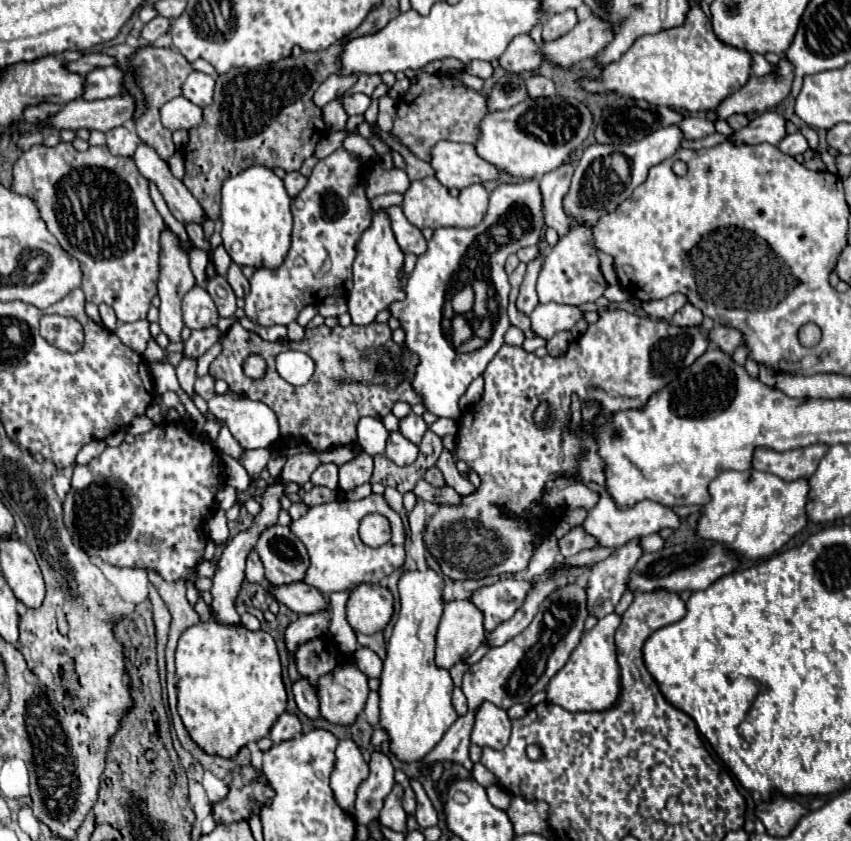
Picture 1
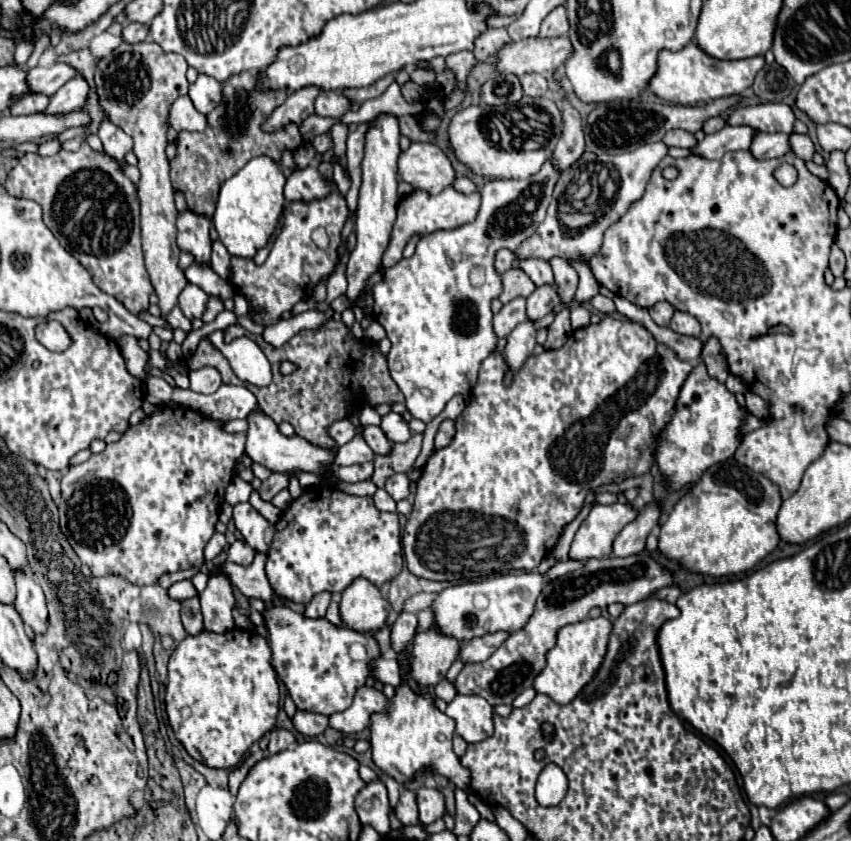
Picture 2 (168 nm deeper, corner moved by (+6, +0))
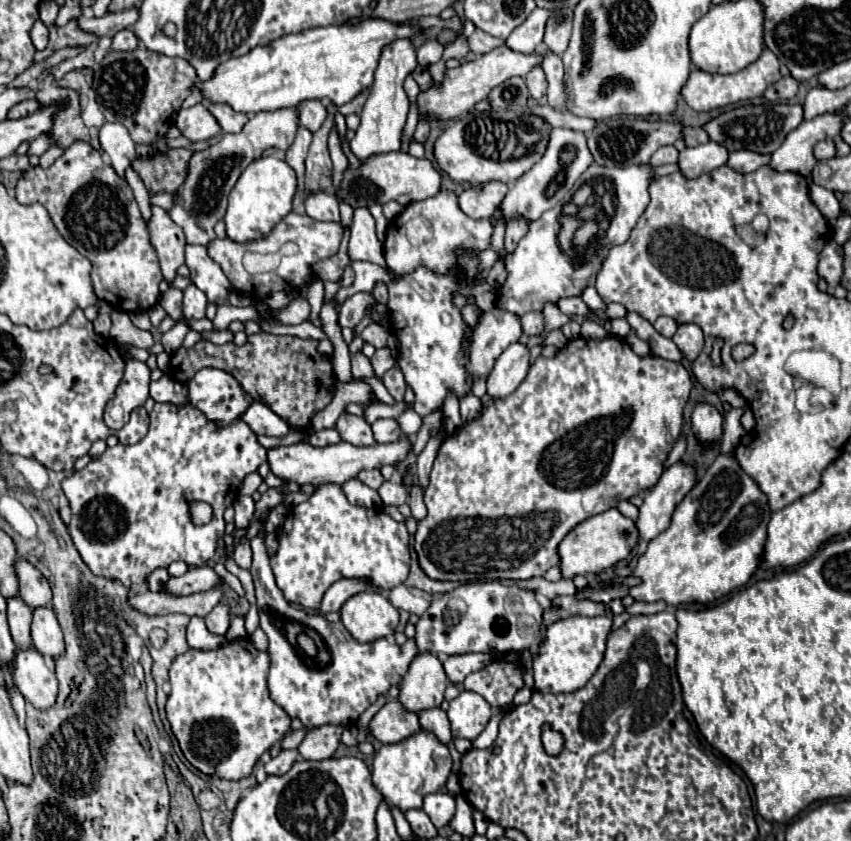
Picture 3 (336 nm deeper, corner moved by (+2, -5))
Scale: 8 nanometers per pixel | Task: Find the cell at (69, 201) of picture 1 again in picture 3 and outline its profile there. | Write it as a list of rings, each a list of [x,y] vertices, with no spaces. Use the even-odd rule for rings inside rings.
[[[72,143],[52,167],[34,167],[24,173],[16,185],[16,199],[22,205],[42,203],[62,237],[90,259],[90,277],[98,299],[126,313],[146,311],[158,303],[158,283],[162,281],[158,255],[150,247],[150,235],[132,189],[88,143]]]

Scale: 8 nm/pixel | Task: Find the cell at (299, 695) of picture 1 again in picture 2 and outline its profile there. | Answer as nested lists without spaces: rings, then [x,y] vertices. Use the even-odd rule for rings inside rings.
[[[298,710],[292,718],[296,730],[300,734],[306,734],[306,736],[318,736],[320,732],[324,732],[324,728],[328,726],[328,716],[324,714],[310,714],[310,712],[304,712],[304,710]]]

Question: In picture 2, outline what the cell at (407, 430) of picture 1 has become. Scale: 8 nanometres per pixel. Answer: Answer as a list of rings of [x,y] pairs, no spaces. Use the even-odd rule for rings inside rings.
[[[390,412],[386,416],[382,416],[382,424],[380,428],[384,430],[384,434],[392,440],[392,442],[406,442],[412,434],[410,434],[410,428],[406,426],[406,420],[396,414],[396,412]]]

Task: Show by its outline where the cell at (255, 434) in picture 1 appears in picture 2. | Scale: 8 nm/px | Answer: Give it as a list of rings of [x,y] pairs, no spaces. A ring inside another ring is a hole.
[[[252,410],[246,416],[246,422],[248,422],[248,430],[246,430],[246,454],[254,462],[270,468],[272,472],[296,472],[298,470],[298,472],[320,474],[324,466],[334,464],[334,450],[324,450],[320,446],[314,446],[314,444],[306,442],[300,436],[286,438],[284,434],[280,434],[278,424],[270,416],[266,416],[264,412],[260,412],[260,410]]]

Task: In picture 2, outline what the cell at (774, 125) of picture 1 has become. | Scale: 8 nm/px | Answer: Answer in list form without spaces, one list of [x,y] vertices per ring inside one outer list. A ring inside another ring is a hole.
[[[726,126],[714,134],[708,134],[702,142],[698,142],[692,152],[710,160],[722,158],[732,150],[748,150],[758,130],[752,126]]]

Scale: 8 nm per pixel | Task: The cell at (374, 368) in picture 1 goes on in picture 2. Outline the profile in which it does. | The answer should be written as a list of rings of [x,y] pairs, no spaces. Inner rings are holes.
[[[328,320],[318,330],[302,330],[302,332],[298,332],[294,338],[290,338],[278,350],[272,348],[270,344],[266,344],[262,340],[262,336],[250,334],[240,324],[232,324],[232,326],[228,326],[224,330],[224,340],[226,342],[232,342],[232,340],[236,340],[240,336],[252,338],[262,348],[266,358],[270,360],[272,372],[274,372],[274,378],[272,378],[270,386],[258,388],[258,386],[252,386],[248,382],[240,382],[234,376],[226,356],[220,350],[212,348],[206,338],[200,342],[198,350],[186,362],[188,368],[190,370],[198,370],[198,368],[204,368],[204,366],[212,366],[212,368],[216,368],[222,374],[222,382],[224,384],[244,384],[256,396],[258,408],[264,410],[264,414],[268,414],[276,424],[282,424],[282,422],[292,424],[296,434],[300,438],[306,438],[314,446],[322,446],[326,450],[334,448],[334,440],[330,438],[330,434],[326,434],[326,428],[330,428],[334,420],[348,418],[352,408],[360,408],[364,404],[376,408],[380,404],[404,402],[402,392],[398,390],[396,382],[388,374],[386,356],[378,350],[378,344],[356,340],[352,336],[350,328],[346,328],[344,324],[338,324],[336,320]],[[282,360],[296,362],[298,370],[294,374],[290,374],[290,376],[282,376],[278,372],[278,364]]]

